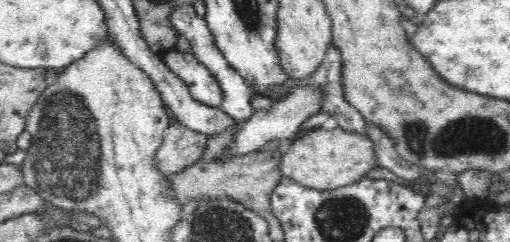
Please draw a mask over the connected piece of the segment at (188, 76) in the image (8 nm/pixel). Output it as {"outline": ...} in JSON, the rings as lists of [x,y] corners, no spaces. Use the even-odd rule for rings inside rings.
{"outline":[[[173,47],[161,53],[161,60],[188,85],[193,99],[215,108],[220,107],[224,99],[221,85],[192,51],[179,52]]]}

